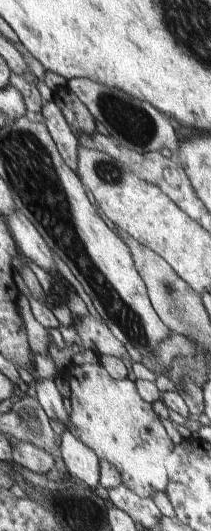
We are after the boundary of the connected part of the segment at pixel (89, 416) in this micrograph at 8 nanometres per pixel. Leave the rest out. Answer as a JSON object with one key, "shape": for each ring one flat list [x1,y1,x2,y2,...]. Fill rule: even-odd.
{"shape":[[51,340,49,343,47,358,39,356,39,370,41,376,53,376,53,378,63,378,67,380,70,387,70,422,74,429,73,434,84,442,93,452,97,454,100,462,107,460,110,462,122,476,122,482,129,488,134,490,137,496,141,498,153,498,153,494,157,492,167,492,169,486,169,458,174,452,176,444,169,438,161,418,157,416,157,412,153,410,153,404,145,402,139,392,135,381,125,379,111,378,111,374,107,372,107,366,102,366,101,363,76,365,70,358,70,353,65,348,59,349,55,343,57,340]]}

